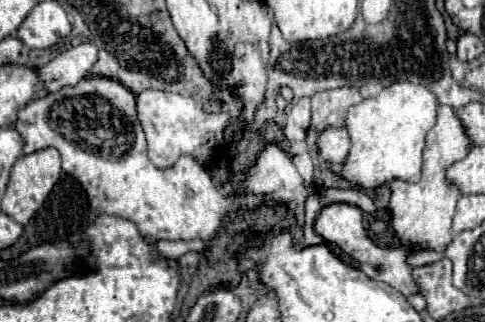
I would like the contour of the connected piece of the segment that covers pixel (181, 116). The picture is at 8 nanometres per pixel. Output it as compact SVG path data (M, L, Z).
M153 89L137 95L137 115L149 143L149 159L159 169L173 167L181 155L189 155L199 165L207 167L215 155L215 149L223 145L223 131L231 121L231 117L223 111L207 113L203 103L195 97Z

